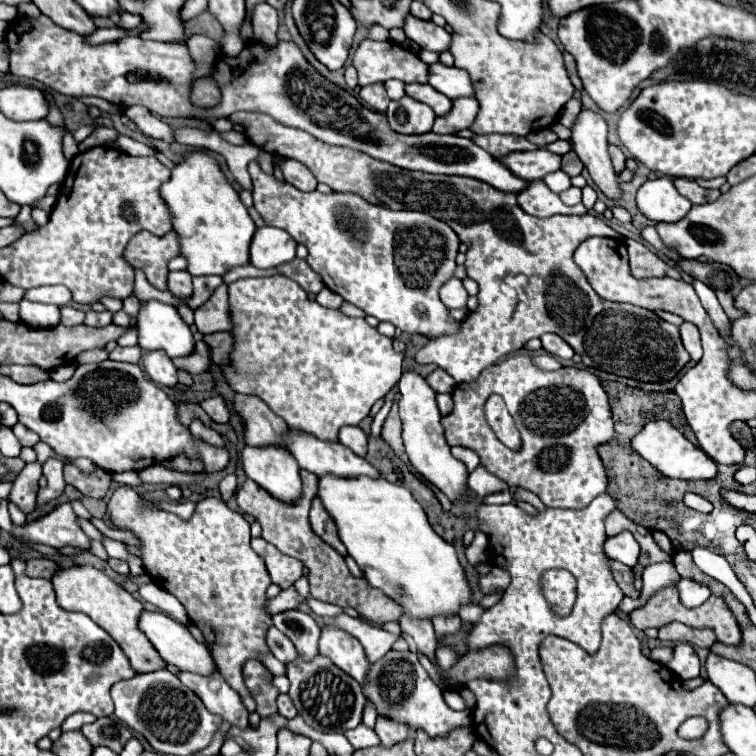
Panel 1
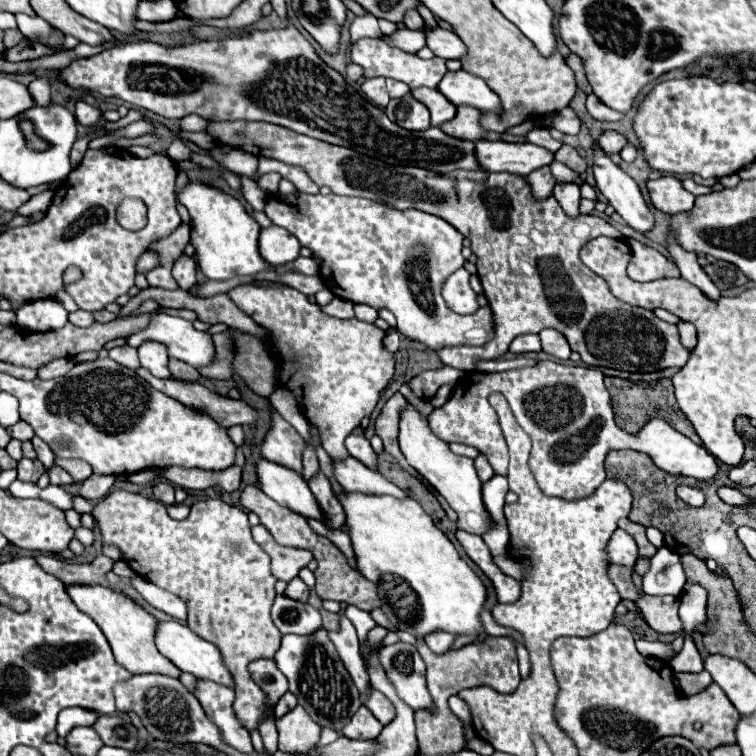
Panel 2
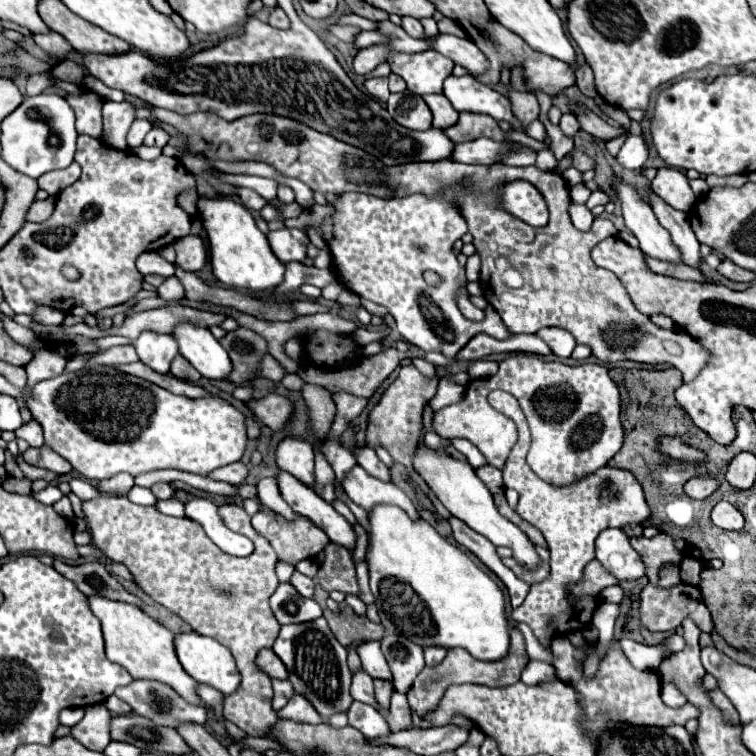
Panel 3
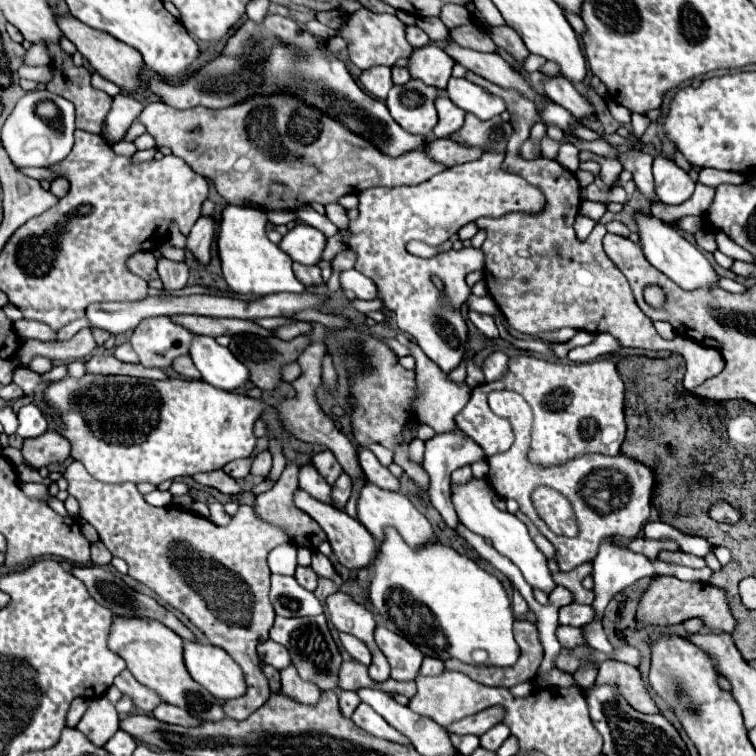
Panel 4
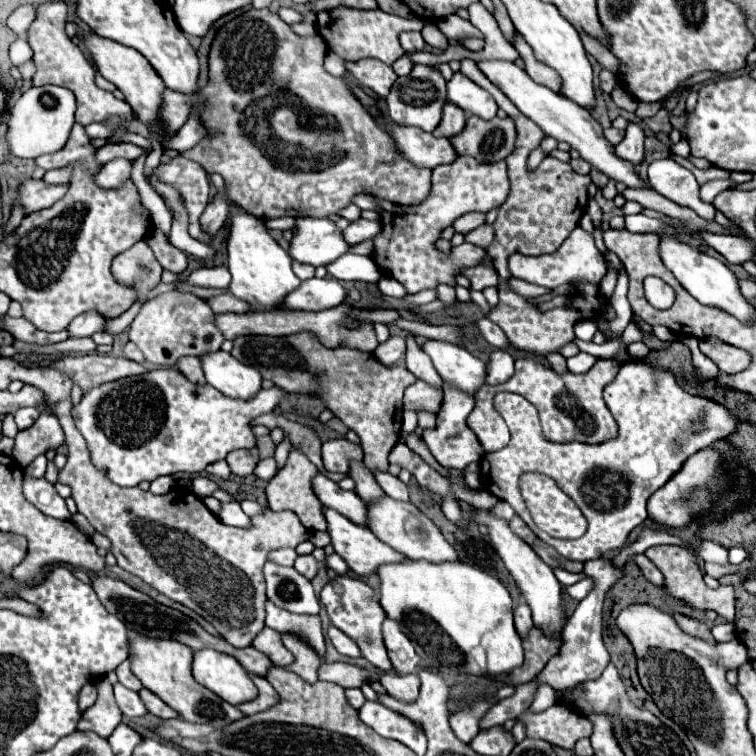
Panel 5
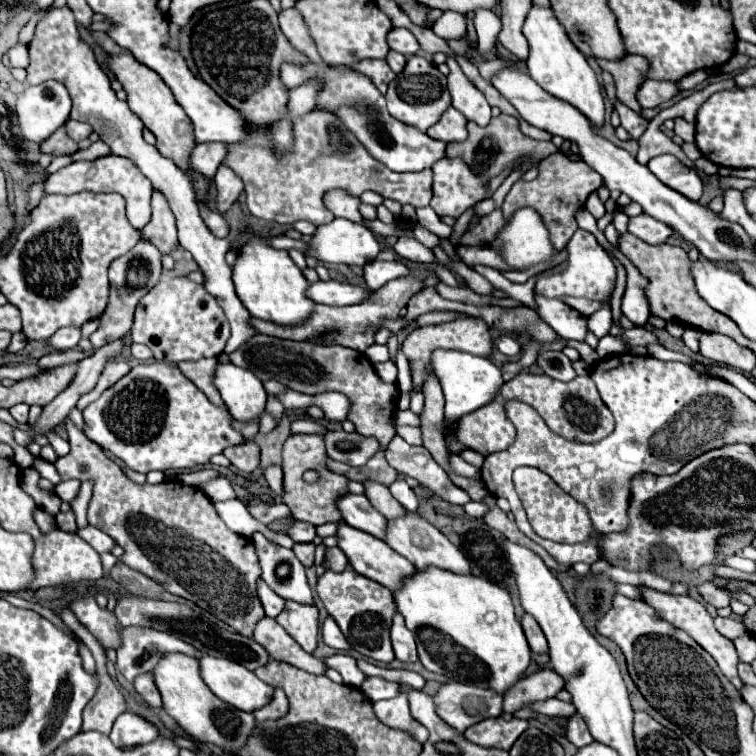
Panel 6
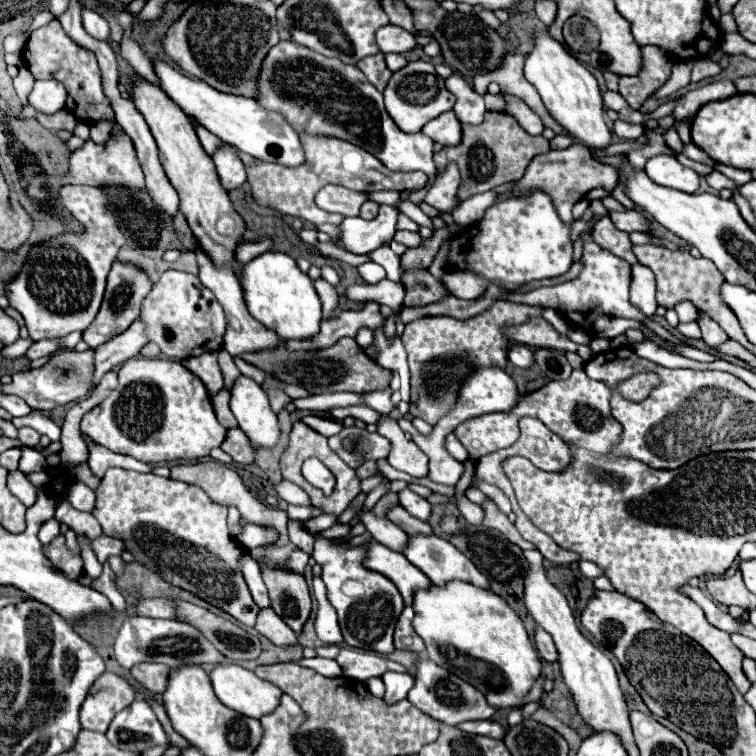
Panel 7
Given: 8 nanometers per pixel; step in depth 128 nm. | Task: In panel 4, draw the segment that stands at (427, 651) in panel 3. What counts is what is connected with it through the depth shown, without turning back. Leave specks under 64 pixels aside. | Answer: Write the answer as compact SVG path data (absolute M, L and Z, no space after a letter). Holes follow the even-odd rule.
M424 658L420 674L442 674L444 670L444 662L436 660L436 658Z

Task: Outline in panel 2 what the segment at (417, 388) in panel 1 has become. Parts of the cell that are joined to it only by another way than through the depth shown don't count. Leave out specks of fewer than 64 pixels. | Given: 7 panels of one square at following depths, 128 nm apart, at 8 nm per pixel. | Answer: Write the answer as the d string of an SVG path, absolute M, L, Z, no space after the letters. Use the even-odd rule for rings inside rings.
M406 404L400 410L400 448L406 456L408 464L430 484L438 494L442 494L452 510L458 514L458 528L472 532L472 534L484 534L492 524L488 518L488 512L482 502L482 482L478 480L478 474L474 470L474 460L454 454L448 448L448 442L440 440L434 432L430 432L428 418L420 414L420 410L414 404Z

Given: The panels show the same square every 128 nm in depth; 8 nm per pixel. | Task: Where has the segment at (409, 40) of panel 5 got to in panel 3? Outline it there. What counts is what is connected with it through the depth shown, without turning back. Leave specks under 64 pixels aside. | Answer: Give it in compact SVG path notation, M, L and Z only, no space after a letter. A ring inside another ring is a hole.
M402 18L402 28L406 30L406 34L408 36L412 36L412 38L422 38L422 34L424 34L424 28L422 28L422 24L420 24L420 20L416 20L416 18Z

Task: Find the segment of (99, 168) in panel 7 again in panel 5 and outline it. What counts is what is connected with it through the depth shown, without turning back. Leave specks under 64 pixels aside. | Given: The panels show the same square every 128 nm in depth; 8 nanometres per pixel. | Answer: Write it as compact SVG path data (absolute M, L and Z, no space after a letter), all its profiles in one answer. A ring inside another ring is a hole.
M124 158L112 160L112 162L104 164L104 168L98 172L96 182L98 182L102 188L120 186L124 180L130 178L130 170L132 170L130 160L124 160ZM24 180L16 192L18 192L18 202L24 208L24 216L50 208L54 202L58 202L66 194L68 186L52 186L46 184L44 180Z

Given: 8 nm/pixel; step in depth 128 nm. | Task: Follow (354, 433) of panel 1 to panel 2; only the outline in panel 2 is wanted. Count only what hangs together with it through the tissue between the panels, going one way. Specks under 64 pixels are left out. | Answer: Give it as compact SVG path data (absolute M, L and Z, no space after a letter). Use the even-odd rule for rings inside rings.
M350 434L348 438L346 438L346 448L348 448L348 452L356 458L356 460L360 460L362 464L366 464L368 468L376 468L376 452L372 450L372 446L370 446L370 442L362 436L362 434Z

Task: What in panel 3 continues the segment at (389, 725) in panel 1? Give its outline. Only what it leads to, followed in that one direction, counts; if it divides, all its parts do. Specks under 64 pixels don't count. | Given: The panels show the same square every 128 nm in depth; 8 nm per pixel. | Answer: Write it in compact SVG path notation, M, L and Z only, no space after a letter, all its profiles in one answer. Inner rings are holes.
M374 680L374 692L376 692L376 704L380 708L388 708L390 706L390 694L392 694L392 688L388 686L388 682Z

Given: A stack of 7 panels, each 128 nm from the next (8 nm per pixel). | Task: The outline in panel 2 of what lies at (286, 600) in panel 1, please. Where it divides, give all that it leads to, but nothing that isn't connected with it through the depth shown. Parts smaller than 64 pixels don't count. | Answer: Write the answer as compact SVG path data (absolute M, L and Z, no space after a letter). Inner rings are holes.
M294 578L292 582L288 582L286 590L284 590L284 596L292 598L292 600L298 600L298 602L306 602L308 600L308 586L300 580L300 578Z

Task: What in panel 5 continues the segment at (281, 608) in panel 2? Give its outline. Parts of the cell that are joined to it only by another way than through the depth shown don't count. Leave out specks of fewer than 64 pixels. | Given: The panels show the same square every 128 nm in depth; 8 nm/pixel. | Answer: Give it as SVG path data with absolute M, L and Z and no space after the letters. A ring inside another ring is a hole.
M266 562L264 576L268 586L268 600L272 600L272 604L276 604L278 608L294 614L320 612L320 600L316 598L312 584L294 568Z

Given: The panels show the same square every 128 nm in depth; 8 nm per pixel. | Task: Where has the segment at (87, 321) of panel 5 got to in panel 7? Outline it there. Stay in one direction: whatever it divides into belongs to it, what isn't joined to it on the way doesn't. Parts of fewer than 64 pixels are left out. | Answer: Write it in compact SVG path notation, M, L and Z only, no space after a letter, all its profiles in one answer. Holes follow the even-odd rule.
M44 338L44 340L34 342L34 344L28 348L26 356L28 356L30 360L40 358L40 356L52 356L52 354L56 354L62 346L64 346L64 344L62 344L60 338Z

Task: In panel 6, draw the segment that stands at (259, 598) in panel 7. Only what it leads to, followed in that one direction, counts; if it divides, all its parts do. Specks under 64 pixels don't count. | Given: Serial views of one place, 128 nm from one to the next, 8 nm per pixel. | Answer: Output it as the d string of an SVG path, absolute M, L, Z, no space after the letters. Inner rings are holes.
M264 580L258 582L258 596L260 596L260 600L262 600L262 606L264 606L268 618L276 618L276 616L282 612L284 600L282 600L280 596L276 596L276 594L268 588L268 584L264 584Z

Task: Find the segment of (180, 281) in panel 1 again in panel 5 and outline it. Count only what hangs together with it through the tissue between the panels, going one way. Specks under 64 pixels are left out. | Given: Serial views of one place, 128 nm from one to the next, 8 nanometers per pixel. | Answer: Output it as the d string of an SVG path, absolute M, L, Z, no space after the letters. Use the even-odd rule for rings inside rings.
M226 192L224 194L218 194L204 210L204 214L200 216L200 226L204 228L204 232L208 232L210 236L214 236L224 220L228 216L228 198L226 198Z

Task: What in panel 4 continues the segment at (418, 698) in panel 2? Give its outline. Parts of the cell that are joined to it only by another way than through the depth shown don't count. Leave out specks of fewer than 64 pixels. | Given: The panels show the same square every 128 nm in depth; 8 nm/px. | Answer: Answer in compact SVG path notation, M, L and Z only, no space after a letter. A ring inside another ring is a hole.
M384 626L376 628L374 638L382 654L388 658L394 680L414 680L418 676L424 656L416 646Z

